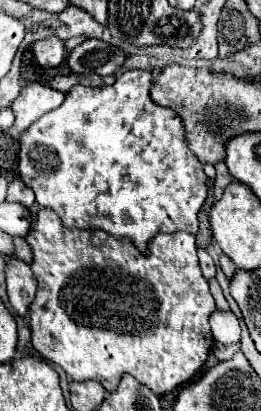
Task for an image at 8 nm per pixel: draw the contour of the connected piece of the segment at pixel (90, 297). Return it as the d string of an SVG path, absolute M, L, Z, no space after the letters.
M39 209L37 213L37 221L33 225L33 229L29 231L29 235L25 237L27 243L33 249L33 263L31 269L35 273L37 279L37 295L35 301L31 303L31 313L29 313L29 327L31 327L31 335L33 335L33 347L41 353L43 359L63 367L63 371L73 379L73 381L97 381L105 387L105 391L113 393L121 381L121 377L125 373L133 375L141 385L147 385L155 395L165 395L171 393L173 389L177 389L179 385L183 385L185 381L189 381L199 369L201 365L207 361L209 349L213 347L213 335L209 331L209 315L217 309L215 301L209 293L209 283L203 279L201 269L199 269L199 259L197 259L197 247L195 247L195 237L191 233L171 233L171 235L157 235L155 239L149 241L147 253L137 251L137 247L133 247L133 243L129 243L129 239L115 239L113 235L105 233L105 231L77 231L77 229L67 229L63 227L61 219L49 211L49 209Z

